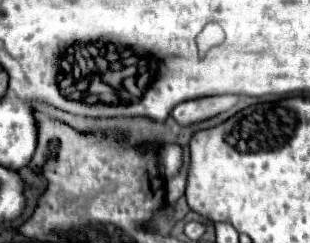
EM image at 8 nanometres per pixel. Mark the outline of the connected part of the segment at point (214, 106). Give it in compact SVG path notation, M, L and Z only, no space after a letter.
M218 95L218 97L202 97L202 99L190 99L174 107L172 117L180 125L192 125L198 121L206 121L222 111L228 111L238 101L236 95Z

